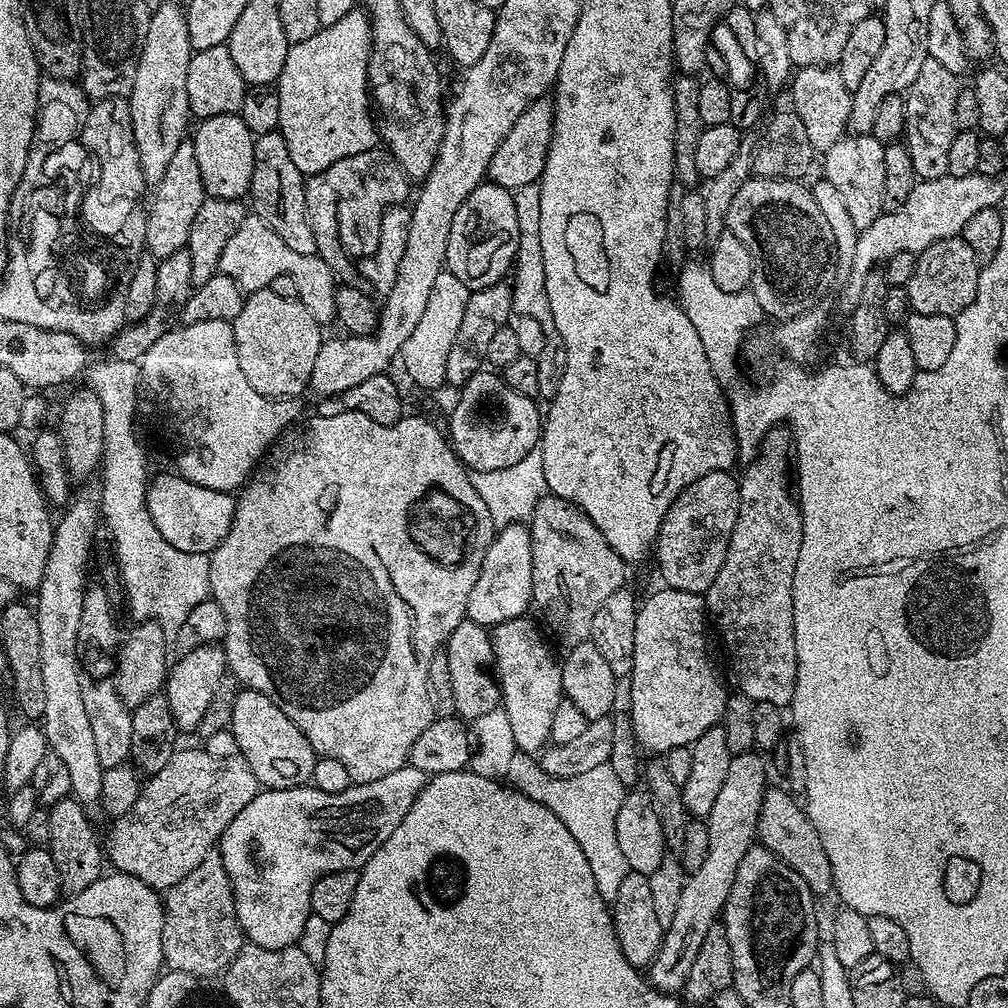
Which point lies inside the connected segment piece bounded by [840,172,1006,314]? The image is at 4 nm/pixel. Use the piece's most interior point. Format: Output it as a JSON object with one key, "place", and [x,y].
{"place":[937,209]}

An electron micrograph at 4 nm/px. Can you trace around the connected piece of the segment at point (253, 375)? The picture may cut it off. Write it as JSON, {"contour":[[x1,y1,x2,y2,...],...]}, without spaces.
{"contour":[[271,286,249,292,245,295,242,314,231,321,238,350,238,366,242,366,242,374,246,374,246,382,258,390,258,394,267,396,270,400,291,400,303,397,303,392,309,391,310,374,314,374,314,362,318,358,318,350,322,343,321,324,314,314,306,310,306,306,298,298,282,298,274,294]]}

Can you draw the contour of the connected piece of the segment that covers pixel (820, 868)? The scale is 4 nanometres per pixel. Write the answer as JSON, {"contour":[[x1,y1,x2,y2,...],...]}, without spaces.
{"contour":[[769,786,764,792,756,834,759,843,774,854,778,854,778,858,782,858,782,862,786,862,786,866,798,870,798,874,802,874,802,878,806,878,806,886,810,886,813,896,823,898,827,892,833,891,832,867,830,858,826,858,822,838,818,838,818,830,814,830,814,822,810,822,801,801,787,787]]}

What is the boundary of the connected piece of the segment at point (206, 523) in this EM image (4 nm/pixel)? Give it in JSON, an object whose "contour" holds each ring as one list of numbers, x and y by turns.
{"contour":[[179,474,153,475,149,479,146,494,148,513,150,518,154,518,154,526,158,526,158,534,162,534,170,546,183,552,213,552,230,530,236,513,236,501,237,497,231,492,198,486]]}

